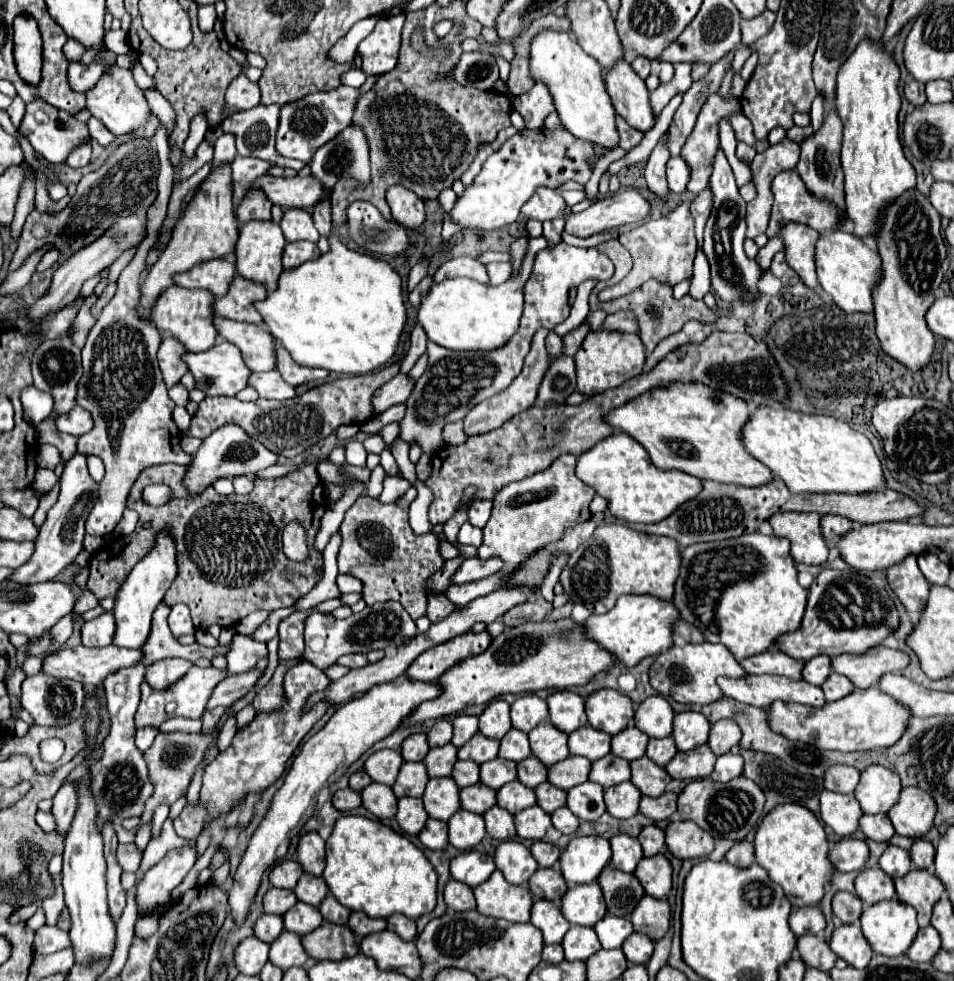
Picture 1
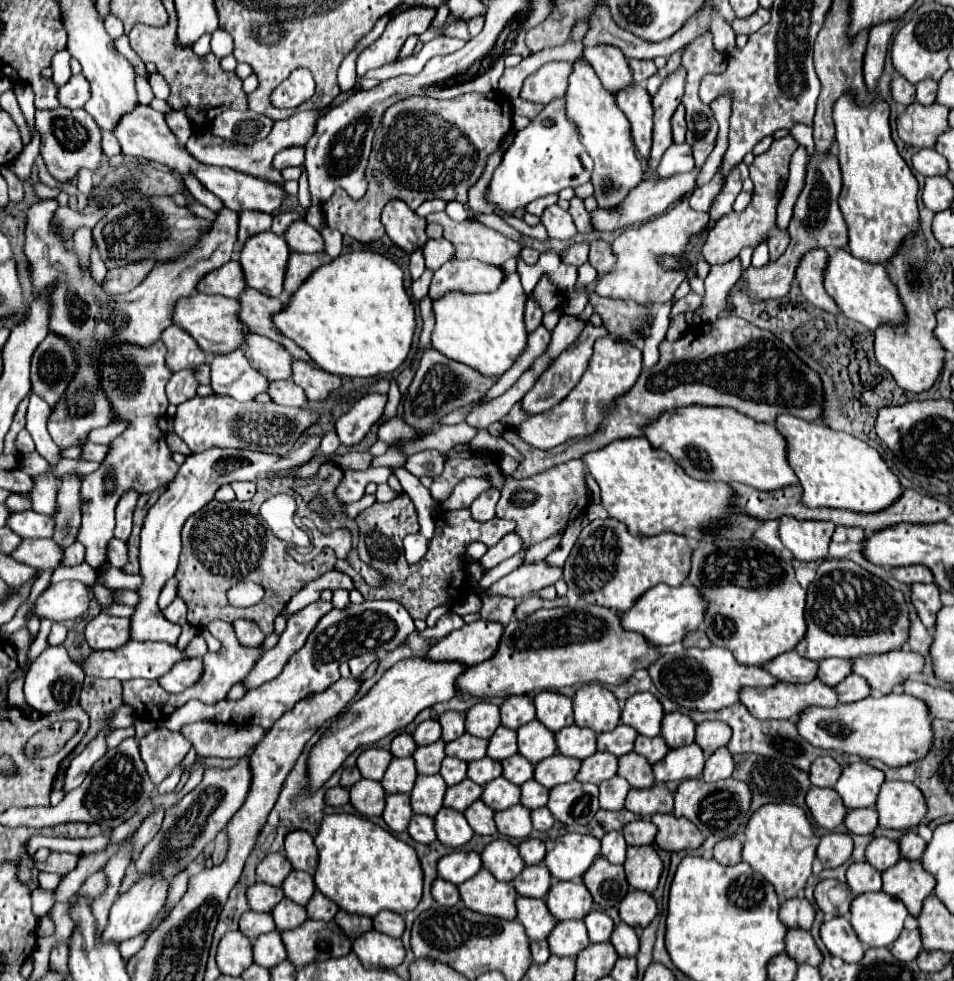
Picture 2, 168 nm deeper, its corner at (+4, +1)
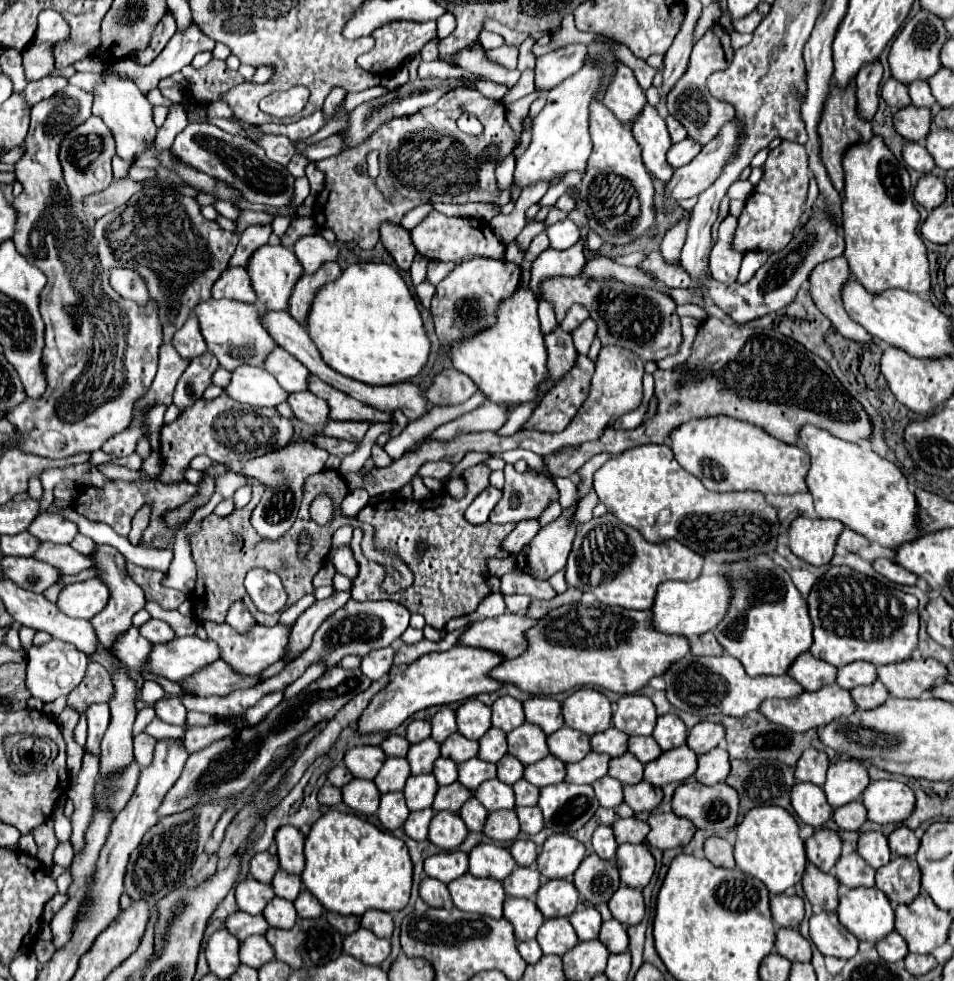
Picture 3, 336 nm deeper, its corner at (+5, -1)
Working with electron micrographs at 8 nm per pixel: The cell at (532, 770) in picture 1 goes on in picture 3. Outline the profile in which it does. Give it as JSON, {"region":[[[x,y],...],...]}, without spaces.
{"region":[[[506,754],[500,762],[498,762],[498,780],[506,782],[506,784],[516,784],[520,778],[524,776],[524,764],[518,758],[512,758],[510,754]]]}

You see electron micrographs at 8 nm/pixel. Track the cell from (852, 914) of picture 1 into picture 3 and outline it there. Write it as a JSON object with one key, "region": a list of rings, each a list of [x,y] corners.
{"region":[[[808,864],[804,878],[804,892],[810,904],[824,912],[836,912],[836,906],[840,902],[840,882],[824,872],[820,872],[816,866]]]}

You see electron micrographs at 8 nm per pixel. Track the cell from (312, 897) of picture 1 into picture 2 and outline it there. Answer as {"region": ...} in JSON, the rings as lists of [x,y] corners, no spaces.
{"region":[[[291,870],[289,876],[283,880],[281,890],[285,892],[285,896],[301,906],[305,906],[309,902],[309,896],[315,892],[315,884],[313,884],[313,876],[307,872],[299,872],[299,870]]]}

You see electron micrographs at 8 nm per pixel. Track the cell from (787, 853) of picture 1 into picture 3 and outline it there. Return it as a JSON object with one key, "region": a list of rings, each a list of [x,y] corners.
{"region":[[[780,806],[754,808],[744,816],[736,832],[738,840],[734,844],[734,858],[736,866],[742,872],[762,880],[772,896],[782,894],[788,888],[800,884],[808,858],[806,858],[806,846],[798,836],[798,824],[788,810]]]}

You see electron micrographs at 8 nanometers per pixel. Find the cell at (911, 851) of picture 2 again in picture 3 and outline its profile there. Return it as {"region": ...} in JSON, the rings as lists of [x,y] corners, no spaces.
{"region":[[[898,826],[890,836],[888,844],[892,850],[892,856],[914,856],[918,852],[920,840],[914,836],[914,832],[906,826]]]}

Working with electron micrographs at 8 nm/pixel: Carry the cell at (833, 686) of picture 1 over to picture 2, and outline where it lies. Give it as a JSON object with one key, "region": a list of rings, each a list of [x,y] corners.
{"region":[[[849,676],[849,680],[843,680],[841,684],[835,686],[837,696],[841,702],[857,702],[863,700],[867,696],[871,696],[871,686],[867,684],[867,680],[863,676]]]}

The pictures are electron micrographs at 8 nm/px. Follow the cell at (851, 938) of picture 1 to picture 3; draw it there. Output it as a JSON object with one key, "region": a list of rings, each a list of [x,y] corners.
{"region":[[[820,912],[810,918],[810,938],[824,956],[848,960],[858,952],[858,939],[842,927],[834,912]]]}

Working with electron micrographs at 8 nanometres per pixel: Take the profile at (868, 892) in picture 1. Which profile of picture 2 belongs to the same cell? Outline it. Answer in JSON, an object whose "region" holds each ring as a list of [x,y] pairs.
{"region":[[[853,862],[847,868],[847,884],[853,896],[865,892],[879,892],[881,890],[881,872],[875,870],[869,862]]]}

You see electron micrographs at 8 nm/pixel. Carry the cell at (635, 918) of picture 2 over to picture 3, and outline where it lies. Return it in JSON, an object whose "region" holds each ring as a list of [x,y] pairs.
{"region":[[[620,886],[616,890],[616,894],[610,898],[608,906],[610,906],[612,916],[624,926],[640,924],[644,914],[646,914],[642,890],[634,890],[628,886]]]}

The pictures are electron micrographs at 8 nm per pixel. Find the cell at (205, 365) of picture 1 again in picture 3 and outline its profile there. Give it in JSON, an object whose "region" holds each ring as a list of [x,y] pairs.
{"region":[[[238,366],[232,370],[230,384],[224,388],[224,392],[236,402],[256,408],[276,406],[288,398],[288,392],[280,388],[276,378],[264,368],[256,366]]]}

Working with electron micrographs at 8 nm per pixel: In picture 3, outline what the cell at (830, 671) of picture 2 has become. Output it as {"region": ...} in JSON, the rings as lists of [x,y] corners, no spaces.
{"region":[[[870,662],[846,664],[844,668],[838,668],[838,676],[836,676],[836,682],[846,690],[862,684],[872,684],[874,680],[876,680],[876,666]]]}

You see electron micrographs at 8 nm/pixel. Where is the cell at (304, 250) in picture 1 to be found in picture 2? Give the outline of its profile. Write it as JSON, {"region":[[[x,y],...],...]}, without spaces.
{"region":[[[293,252],[291,258],[289,258],[289,264],[287,264],[287,274],[285,274],[285,292],[287,292],[287,296],[291,298],[301,282],[305,282],[319,266],[329,264],[329,262],[331,262],[331,256],[325,254],[325,252],[305,254],[305,256]]]}

